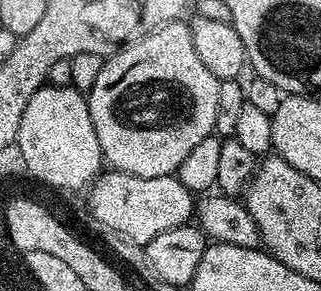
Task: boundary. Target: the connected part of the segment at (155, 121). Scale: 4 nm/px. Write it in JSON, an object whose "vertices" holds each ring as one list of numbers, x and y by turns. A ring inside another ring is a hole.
{"vertices":[[171,22,169,24,163,24,162,27,146,33,142,39,119,47,103,63,100,75,96,77,96,86,92,86,88,93,88,103,90,105,90,113,92,114,92,126,96,130,96,138,100,142,103,161,115,172,127,172,140,178,160,178,161,176,175,175,180,162,184,162,184,158,189,151,197,146,199,142,204,142,204,138,215,135,216,109,220,106,220,86,218,82,218,77,212,74,212,70,208,70,208,66,200,60,200,54,196,52,189,23]]}

